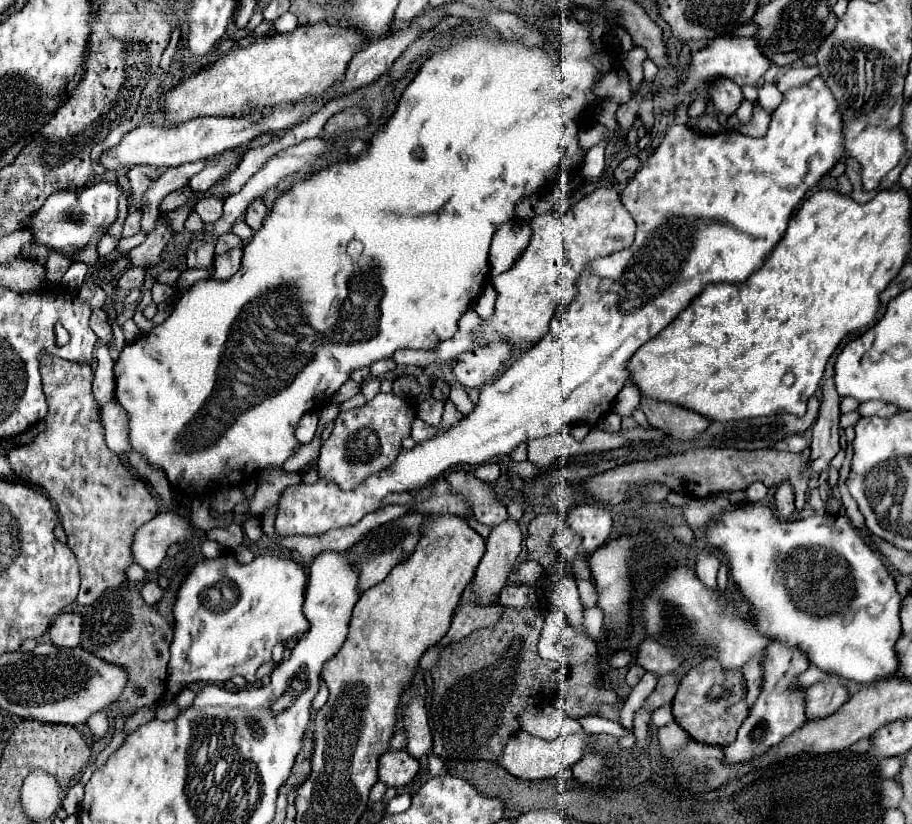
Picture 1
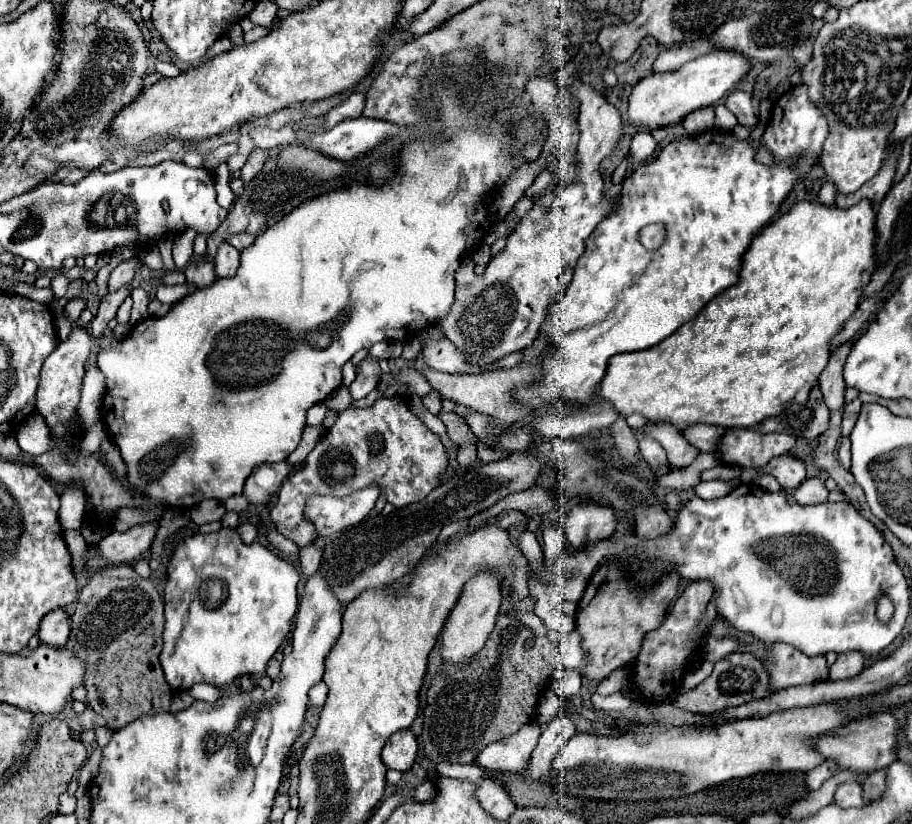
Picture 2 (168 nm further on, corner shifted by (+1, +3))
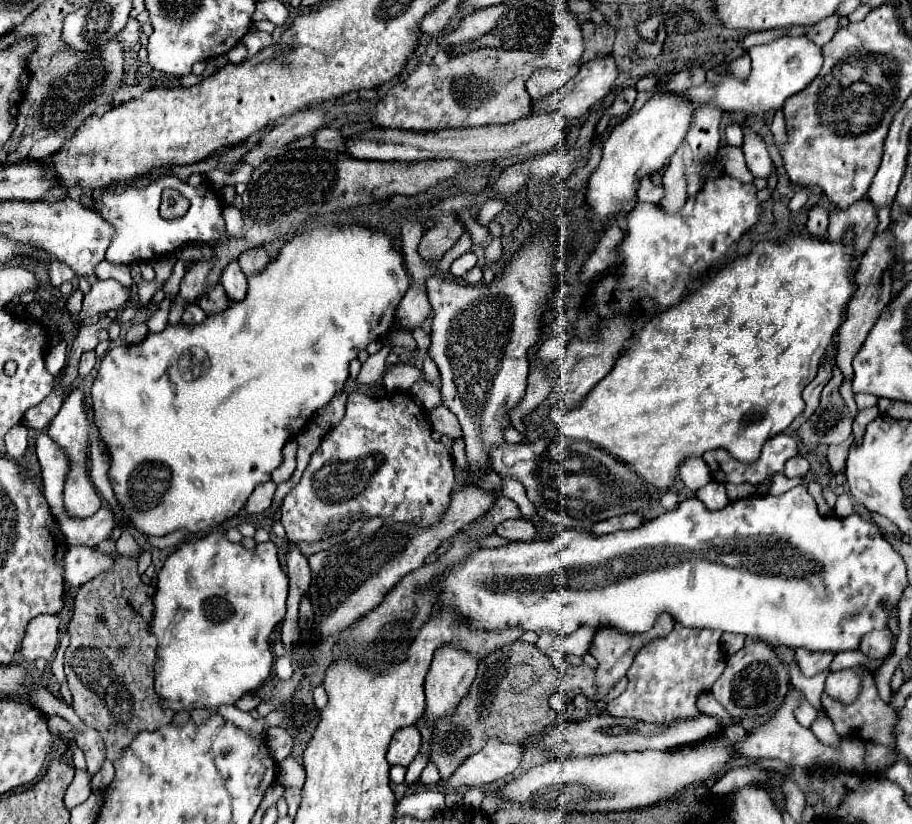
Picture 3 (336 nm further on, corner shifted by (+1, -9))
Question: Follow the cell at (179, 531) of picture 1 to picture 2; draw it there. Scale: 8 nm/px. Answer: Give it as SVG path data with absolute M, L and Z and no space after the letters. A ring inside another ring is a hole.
M152 521L152 523L136 525L136 527L128 529L128 531L124 531L124 533L114 531L110 535L106 535L98 543L98 549L102 551L102 555L112 565L134 563L134 561L142 559L150 551L158 529L160 529L160 523Z

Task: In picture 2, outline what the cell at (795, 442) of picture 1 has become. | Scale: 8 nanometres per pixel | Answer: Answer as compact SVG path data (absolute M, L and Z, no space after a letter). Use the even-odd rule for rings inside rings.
M728 429L722 437L716 457L726 465L762 467L772 457L788 453L796 439L786 433L762 435L754 429Z

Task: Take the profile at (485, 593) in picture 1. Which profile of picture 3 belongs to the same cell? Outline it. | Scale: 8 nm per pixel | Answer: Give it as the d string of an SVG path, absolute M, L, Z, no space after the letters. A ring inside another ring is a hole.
M440 647L436 653L434 653L434 659L432 659L432 665L430 665L430 671L426 675L426 713L424 713L424 719L426 719L426 727L432 731L436 721L440 721L442 717L448 717L450 713L454 713L454 709L460 705L462 697L468 693L474 677L476 677L476 667L478 667L478 657L466 653L466 651L460 651L460 649L454 649L454 647Z

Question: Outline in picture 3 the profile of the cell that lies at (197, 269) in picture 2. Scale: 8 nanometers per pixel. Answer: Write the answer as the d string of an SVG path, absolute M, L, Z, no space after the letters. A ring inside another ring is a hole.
M216 285L216 287L212 287L212 289L198 301L198 305L200 305L208 315L216 315L216 313L222 313L222 311L228 309L230 299L226 297L222 285Z

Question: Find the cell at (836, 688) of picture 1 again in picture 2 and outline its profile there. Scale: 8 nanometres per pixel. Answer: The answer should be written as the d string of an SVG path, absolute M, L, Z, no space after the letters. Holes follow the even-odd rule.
M842 653L828 671L828 681L844 681L856 677L864 667L864 657L860 653Z

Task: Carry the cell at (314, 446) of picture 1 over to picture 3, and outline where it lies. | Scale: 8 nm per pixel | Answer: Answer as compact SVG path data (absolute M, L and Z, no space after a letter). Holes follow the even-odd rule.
M268 481L268 483L262 483L256 487L256 491L250 495L248 503L246 503L246 511L248 513L262 513L270 507L272 503L272 497L274 497L274 491L276 491L276 483L274 481Z

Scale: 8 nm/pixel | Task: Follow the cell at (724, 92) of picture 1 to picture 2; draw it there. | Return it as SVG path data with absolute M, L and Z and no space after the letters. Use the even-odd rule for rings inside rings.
M732 91L726 97L726 107L736 115L740 125L756 125L756 115L752 109L752 101L750 101L750 93L744 91Z

